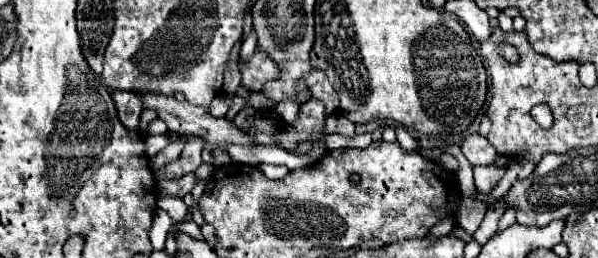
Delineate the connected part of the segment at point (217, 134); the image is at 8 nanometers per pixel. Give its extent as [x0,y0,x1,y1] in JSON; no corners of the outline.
[135,92,257,166]

